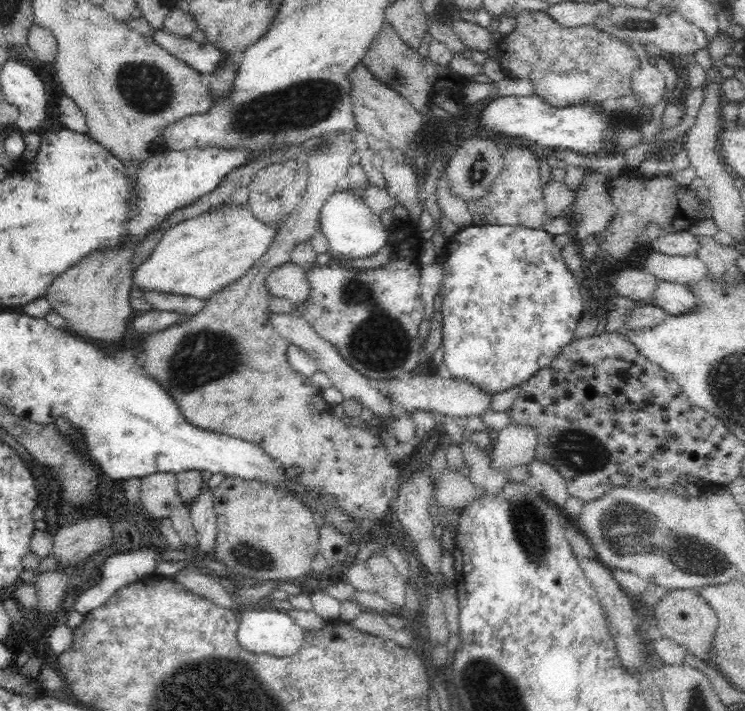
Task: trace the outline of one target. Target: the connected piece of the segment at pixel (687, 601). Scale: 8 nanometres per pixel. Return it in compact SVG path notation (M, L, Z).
M669 590L665 597L654 605L654 612L655 625L661 630L662 637L681 644L687 650L687 654L693 654L715 668L712 642L714 642L718 619L716 619L714 609L698 595L698 590Z

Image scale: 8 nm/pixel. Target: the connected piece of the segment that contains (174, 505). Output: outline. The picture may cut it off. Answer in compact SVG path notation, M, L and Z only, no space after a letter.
M154 473L141 478L141 504L154 518L171 518L172 513L183 503L179 495L175 474Z

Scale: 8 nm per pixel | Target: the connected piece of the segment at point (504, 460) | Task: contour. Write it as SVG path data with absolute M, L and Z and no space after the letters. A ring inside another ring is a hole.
M510 423L498 432L496 443L490 447L491 466L507 472L520 464L529 465L536 460L538 431L531 426Z

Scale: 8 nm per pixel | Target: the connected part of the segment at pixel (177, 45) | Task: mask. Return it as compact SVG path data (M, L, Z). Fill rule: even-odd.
M165 29L154 31L150 38L200 75L210 74L222 60L222 51L210 42L203 45L190 37L178 36Z

